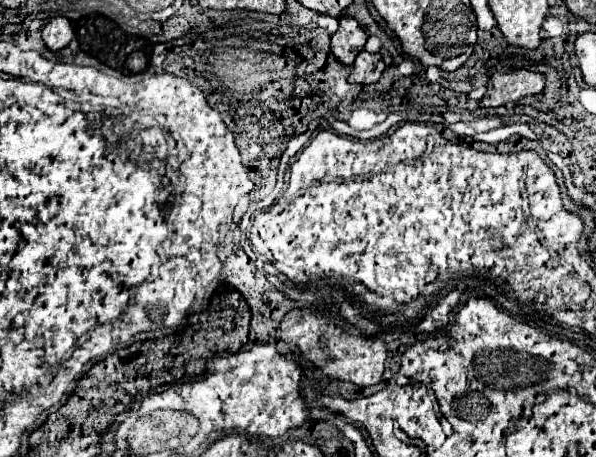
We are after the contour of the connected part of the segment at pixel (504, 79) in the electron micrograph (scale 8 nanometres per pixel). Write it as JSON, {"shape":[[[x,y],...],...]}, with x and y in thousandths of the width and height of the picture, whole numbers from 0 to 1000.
{"shape":[[[851,149],[824,166],[824,193],[817,197],[807,232],[844,232],[851,223],[867,223],[878,210],[904,206],[914,188],[914,166],[888,153]]]}

